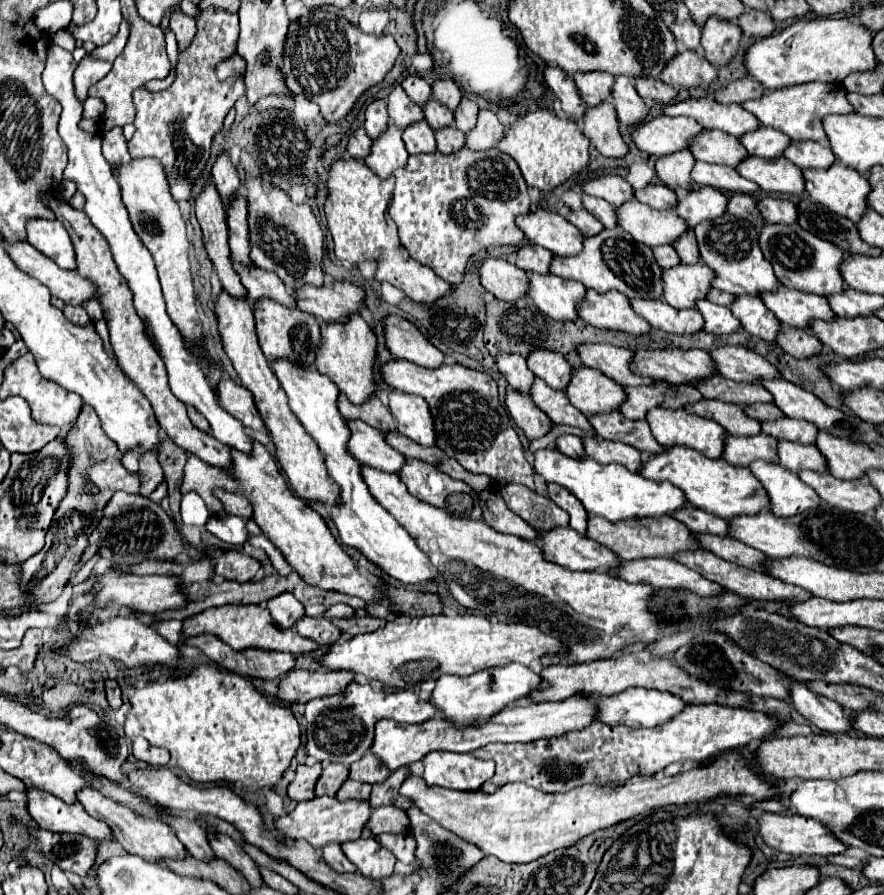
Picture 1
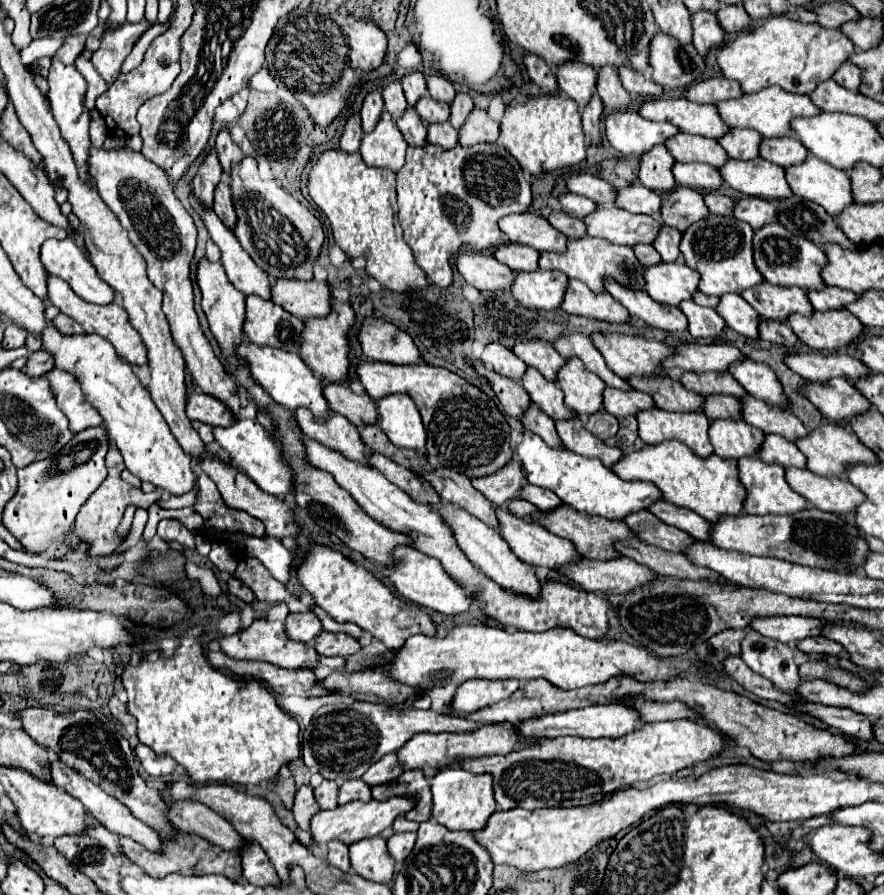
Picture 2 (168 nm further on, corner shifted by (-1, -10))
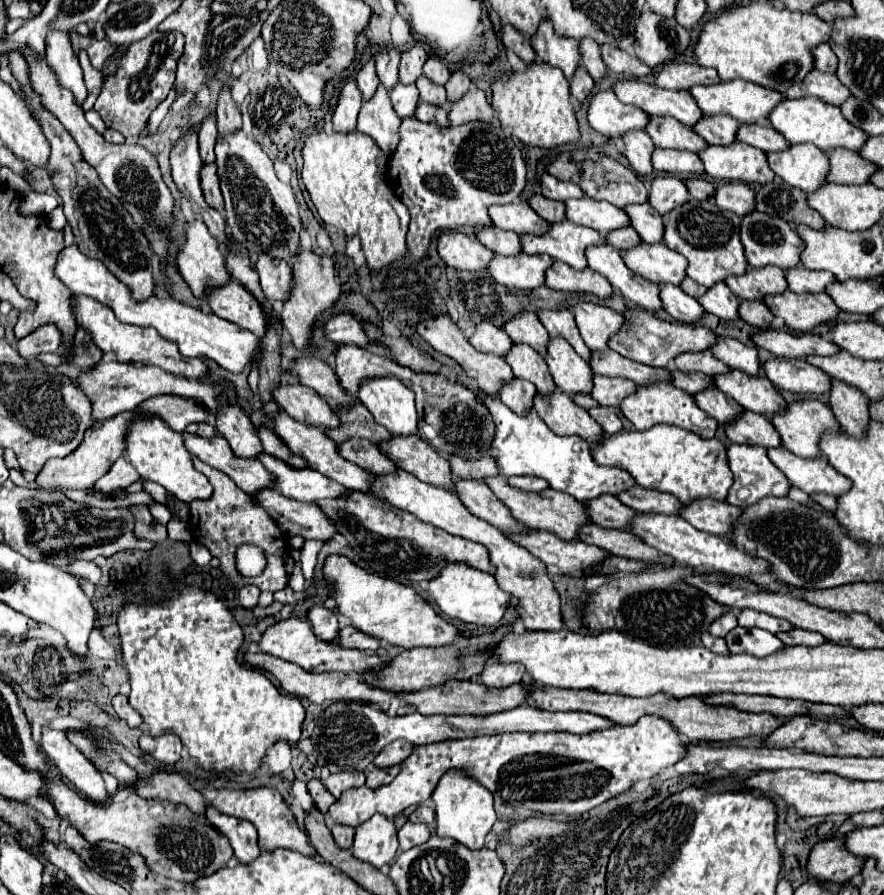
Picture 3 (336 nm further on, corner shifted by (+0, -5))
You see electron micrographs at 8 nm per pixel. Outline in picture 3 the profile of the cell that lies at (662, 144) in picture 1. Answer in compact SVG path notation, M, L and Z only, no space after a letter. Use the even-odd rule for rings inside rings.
M601 90L589 102L587 120L603 136L619 138L629 130L643 130L649 116L635 106L619 102L611 90Z

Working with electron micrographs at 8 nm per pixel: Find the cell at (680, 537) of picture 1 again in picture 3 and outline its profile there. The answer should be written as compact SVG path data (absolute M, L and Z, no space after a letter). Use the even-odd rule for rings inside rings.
M493 476L487 478L485 484L493 490L493 494L511 510L511 516L515 516L515 520L523 522L529 528L537 528L537 530L551 530L555 532L559 538L567 538L567 540L577 540L577 530L587 524L587 516L583 510L583 504L577 502L575 498L571 498L569 494L557 492L557 490L541 490L539 494L527 494L527 492L519 492L513 486L507 484L507 478L503 476Z

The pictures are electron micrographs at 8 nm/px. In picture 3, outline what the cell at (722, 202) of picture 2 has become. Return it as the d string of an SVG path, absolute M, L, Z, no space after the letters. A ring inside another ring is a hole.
M687 178L685 180L685 186L689 190L689 194L697 200L707 200L709 196L713 196L715 192L715 186L703 178Z

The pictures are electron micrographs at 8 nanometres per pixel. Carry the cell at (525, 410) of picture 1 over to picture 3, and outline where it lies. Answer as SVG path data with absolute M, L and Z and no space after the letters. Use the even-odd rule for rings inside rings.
M437 314L435 318L429 318L429 320L423 320L419 322L417 326L417 332L423 340L427 340L437 352L453 358L469 378L473 378L481 390L485 392L497 392L501 388L503 382L509 382L513 372L511 372L511 366L505 362L505 358L499 358L497 354L483 354L479 350L475 350L471 346L471 342L463 336L463 332L459 330L459 326L447 316L447 314Z

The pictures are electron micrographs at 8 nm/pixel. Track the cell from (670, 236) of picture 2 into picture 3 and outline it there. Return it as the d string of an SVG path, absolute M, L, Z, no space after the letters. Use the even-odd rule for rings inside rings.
M649 202L625 206L623 210L629 216L635 232L641 236L641 240L645 240L649 244L663 242L663 220Z

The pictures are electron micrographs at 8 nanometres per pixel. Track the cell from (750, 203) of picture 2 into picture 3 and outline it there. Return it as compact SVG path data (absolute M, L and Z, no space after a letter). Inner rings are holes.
M725 182L715 188L713 198L723 210L731 210L737 216L749 214L755 208L755 192L745 182Z

